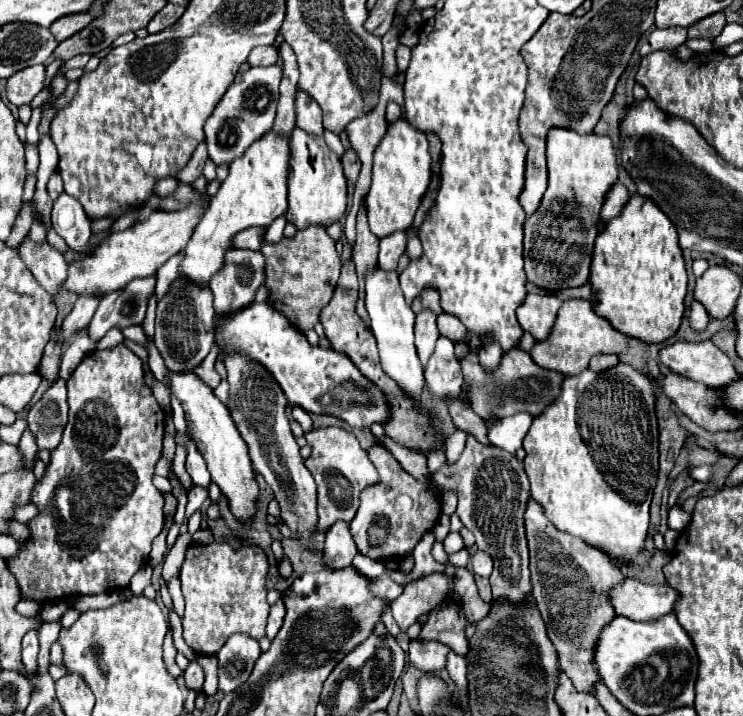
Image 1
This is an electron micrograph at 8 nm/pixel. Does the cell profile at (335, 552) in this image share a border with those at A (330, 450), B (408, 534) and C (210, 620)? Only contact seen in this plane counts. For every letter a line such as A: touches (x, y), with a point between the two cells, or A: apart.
A: touches (336, 521)
B: touches (353, 538)
C: apart

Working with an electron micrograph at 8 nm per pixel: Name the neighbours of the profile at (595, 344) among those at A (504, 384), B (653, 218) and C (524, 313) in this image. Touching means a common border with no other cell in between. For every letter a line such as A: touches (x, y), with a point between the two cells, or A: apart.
A: touches (545, 368)
B: touches (609, 321)
C: touches (553, 324)

